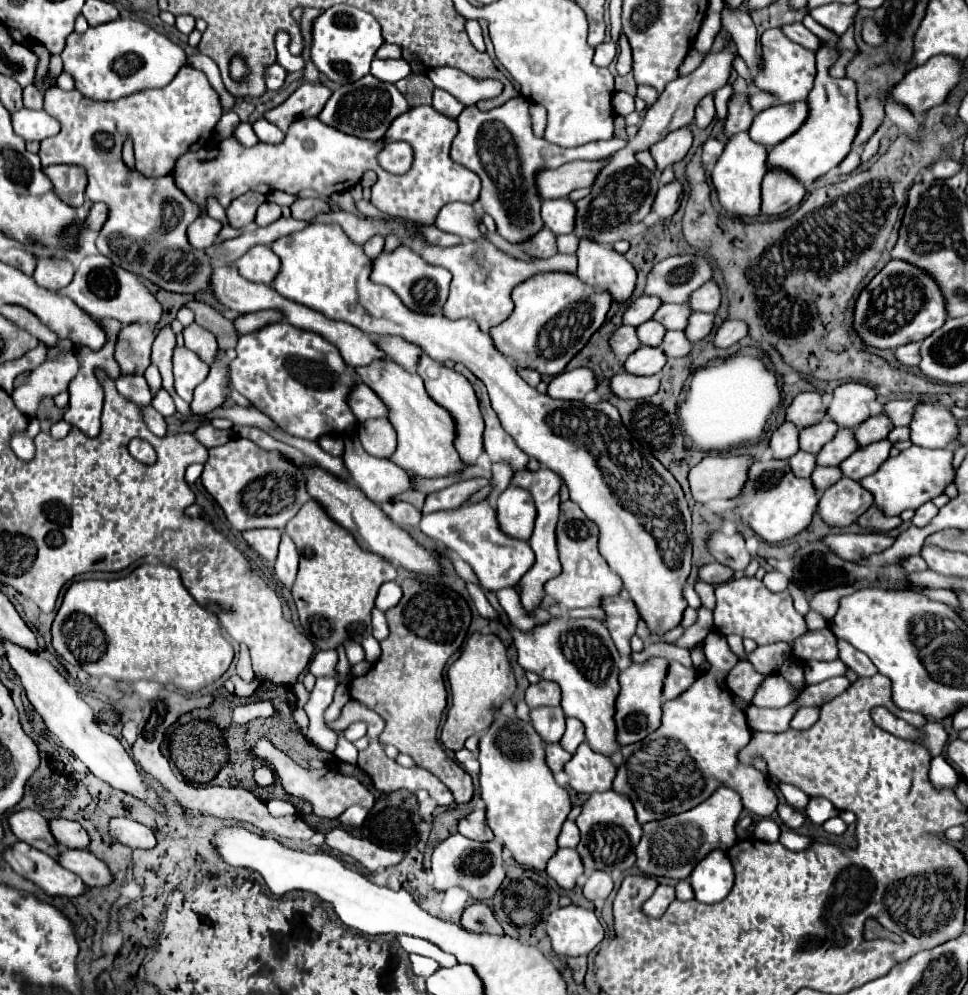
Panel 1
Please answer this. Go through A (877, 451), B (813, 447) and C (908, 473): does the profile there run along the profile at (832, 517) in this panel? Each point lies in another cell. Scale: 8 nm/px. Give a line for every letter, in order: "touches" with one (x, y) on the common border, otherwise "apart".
A: touches (850, 478)
B: apart
C: touches (868, 491)

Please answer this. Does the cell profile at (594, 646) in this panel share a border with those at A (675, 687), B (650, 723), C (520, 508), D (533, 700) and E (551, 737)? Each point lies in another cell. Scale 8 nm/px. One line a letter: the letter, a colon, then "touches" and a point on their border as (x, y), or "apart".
A: apart
B: touches (613, 710)
C: apart
D: touches (558, 687)
E: touches (562, 711)

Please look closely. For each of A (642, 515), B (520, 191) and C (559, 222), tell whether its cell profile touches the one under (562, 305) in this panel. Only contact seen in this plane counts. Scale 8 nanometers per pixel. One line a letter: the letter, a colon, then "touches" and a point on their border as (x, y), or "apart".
A: touches (500, 351)
B: apart
C: apart

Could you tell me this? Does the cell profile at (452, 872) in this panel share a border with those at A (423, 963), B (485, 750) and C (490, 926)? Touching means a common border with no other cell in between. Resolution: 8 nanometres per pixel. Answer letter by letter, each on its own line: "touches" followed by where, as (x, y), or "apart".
A: apart
B: touches (499, 842)
C: touches (481, 900)

